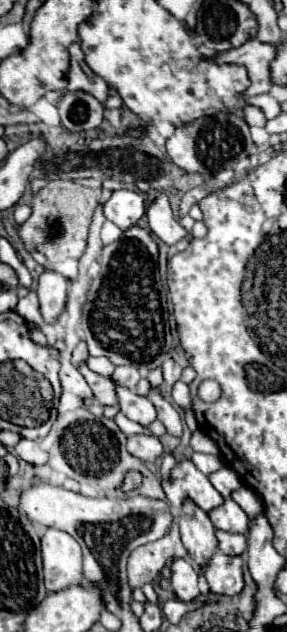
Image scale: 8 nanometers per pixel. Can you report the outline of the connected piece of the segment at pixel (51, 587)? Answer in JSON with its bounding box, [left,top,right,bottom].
[41,529,83,591]

